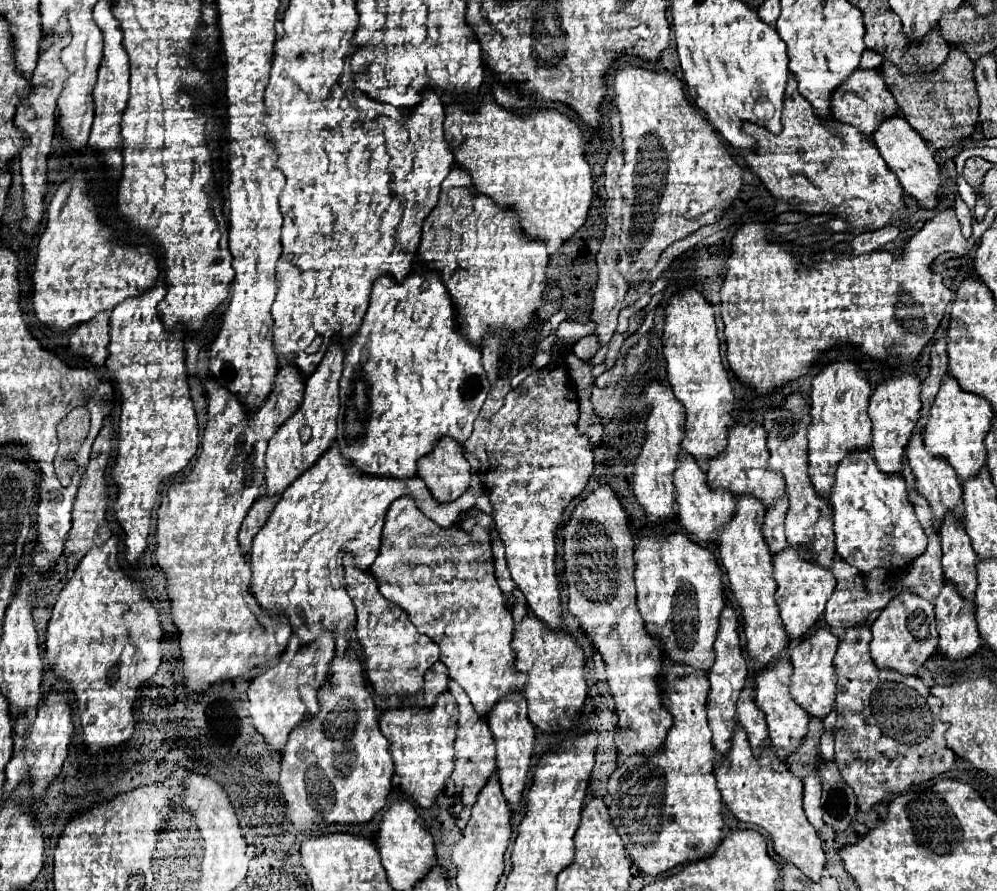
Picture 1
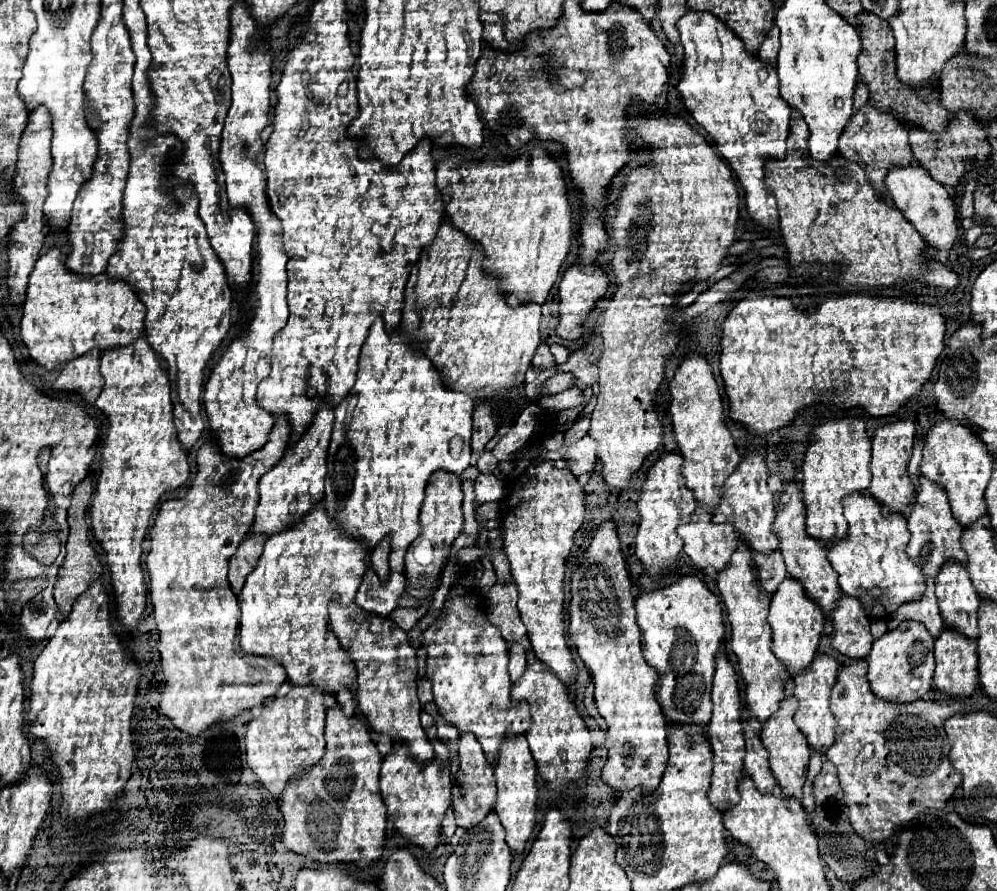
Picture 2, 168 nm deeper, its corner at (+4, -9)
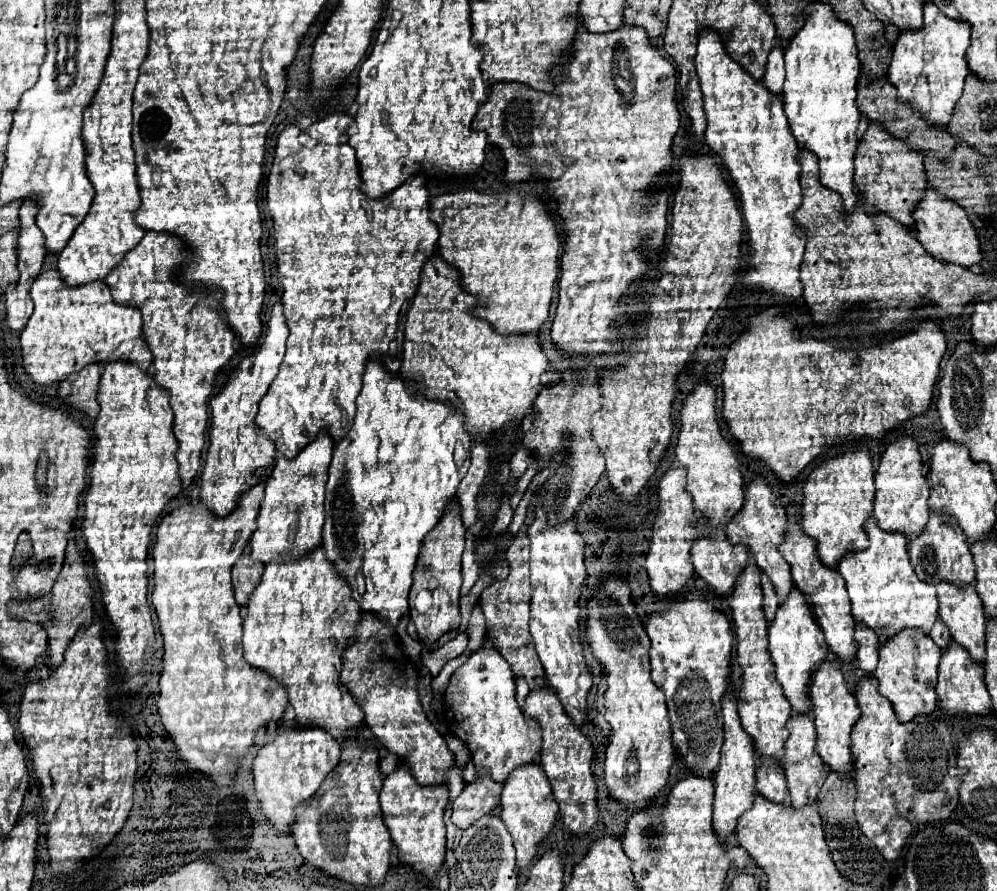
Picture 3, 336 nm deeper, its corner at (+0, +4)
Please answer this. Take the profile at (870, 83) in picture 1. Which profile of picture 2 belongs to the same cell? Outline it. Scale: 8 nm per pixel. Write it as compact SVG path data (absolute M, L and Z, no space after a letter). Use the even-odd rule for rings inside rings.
M869 103L861 107L857 113L853 113L851 123L845 127L839 139L839 155L865 169L865 175L879 197L887 197L885 177L891 167L913 165L913 153L907 139L907 129L887 113L881 113L875 107L871 107Z

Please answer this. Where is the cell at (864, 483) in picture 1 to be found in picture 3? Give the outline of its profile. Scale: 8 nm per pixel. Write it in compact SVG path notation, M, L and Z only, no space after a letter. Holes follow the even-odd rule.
M875 518L865 524L869 536L869 548L849 552L839 560L837 570L845 578L851 612L855 620L867 624L877 634L895 636L903 628L921 628L929 634L937 618L937 592L931 582L919 580L907 552L909 538L899 532L885 532L877 526Z

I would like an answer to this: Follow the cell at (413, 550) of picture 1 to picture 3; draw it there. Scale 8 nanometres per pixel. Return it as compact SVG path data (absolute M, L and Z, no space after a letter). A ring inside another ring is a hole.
M485 636L481 646L453 672L443 694L443 704L445 722L451 734L467 744L477 770L483 768L493 776L493 780L505 782L511 770L537 760L541 752L541 728L519 708L511 666L501 652L493 648L493 640L489 640L489 636Z

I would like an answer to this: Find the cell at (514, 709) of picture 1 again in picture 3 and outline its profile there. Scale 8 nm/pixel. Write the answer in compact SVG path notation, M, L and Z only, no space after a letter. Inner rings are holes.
M537 762L523 764L509 774L501 792L501 820L513 836L517 850L517 868L525 868L533 860L533 856L537 854L537 844L551 832L557 812L559 806L553 798L545 772Z

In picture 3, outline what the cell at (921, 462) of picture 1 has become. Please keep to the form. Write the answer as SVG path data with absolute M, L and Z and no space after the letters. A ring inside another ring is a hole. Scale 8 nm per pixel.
M931 510L929 512L929 522L923 528L919 536L915 536L909 542L909 556L911 564L923 580L929 580L937 584L939 580L949 580L955 584L969 584L975 580L975 566L973 566L973 556L969 550L969 542L963 536L955 516L947 516L941 510Z

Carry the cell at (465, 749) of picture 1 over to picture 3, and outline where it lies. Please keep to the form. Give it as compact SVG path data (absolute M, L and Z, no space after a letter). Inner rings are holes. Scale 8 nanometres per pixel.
M477 772L477 778L473 782L467 782L463 792L453 802L453 824L465 830L475 820L489 814L499 802L501 788L503 786L495 782L489 774Z

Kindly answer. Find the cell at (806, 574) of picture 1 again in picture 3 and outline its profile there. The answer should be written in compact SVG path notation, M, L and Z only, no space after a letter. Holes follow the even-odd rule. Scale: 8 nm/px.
M793 586L789 596L783 600L783 604L777 608L777 614L773 622L769 624L769 654L777 670L777 680L783 686L785 696L791 702L793 712L809 712L811 702L807 698L811 672L817 670L817 666L827 658L827 642L823 636L821 626L815 622L811 614L811 606L807 604L803 592Z

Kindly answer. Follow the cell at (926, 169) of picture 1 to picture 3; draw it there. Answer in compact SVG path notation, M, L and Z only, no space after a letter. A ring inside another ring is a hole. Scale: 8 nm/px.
M925 188L921 202L913 210L913 220L915 220L917 238L921 240L925 250L937 260L945 260L945 262L953 262L961 266L971 266L981 262L975 228L971 226L965 208L959 204L953 204L951 198L941 196L933 188Z

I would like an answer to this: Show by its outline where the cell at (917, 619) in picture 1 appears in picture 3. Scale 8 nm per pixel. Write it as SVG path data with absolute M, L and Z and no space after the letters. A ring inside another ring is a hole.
M905 628L879 648L879 664L875 676L879 680L879 694L889 698L901 722L911 720L917 714L931 714L937 708L937 666L941 648L921 632L919 628Z

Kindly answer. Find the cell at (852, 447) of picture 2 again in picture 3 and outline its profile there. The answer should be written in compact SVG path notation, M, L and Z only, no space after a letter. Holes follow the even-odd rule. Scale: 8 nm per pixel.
M865 446L853 452L835 454L831 460L821 462L809 472L801 512L803 532L817 540L819 558L823 560L823 564L835 568L847 552L869 546L863 524L873 512L873 494L873 462Z

